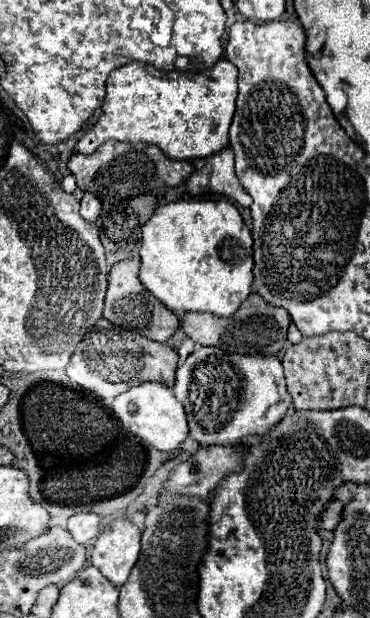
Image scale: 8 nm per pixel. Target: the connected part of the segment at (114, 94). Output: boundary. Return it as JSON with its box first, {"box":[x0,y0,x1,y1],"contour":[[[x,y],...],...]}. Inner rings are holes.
{"box":[74,58,238,160],"contour":[[[222,58],[204,70],[158,70],[152,64],[130,62],[106,80],[106,100],[98,122],[80,138],[74,152],[92,154],[108,140],[156,144],[168,158],[194,160],[228,146],[228,128],[238,96],[238,70]]]}

